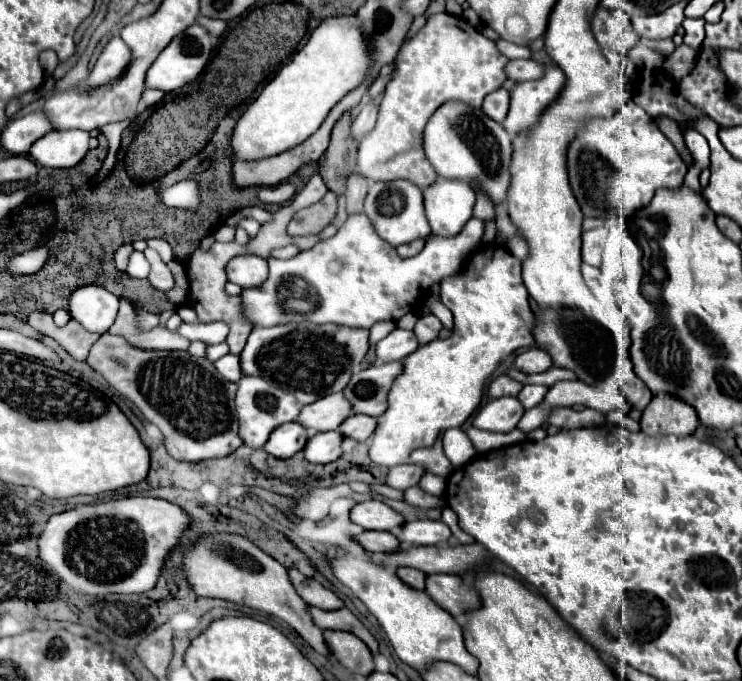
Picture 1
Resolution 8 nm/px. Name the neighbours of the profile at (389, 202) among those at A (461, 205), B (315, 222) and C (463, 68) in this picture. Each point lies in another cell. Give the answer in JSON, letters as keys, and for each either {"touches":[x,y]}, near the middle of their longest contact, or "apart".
{"A":{"touches":[425,212]},"B":"apart","C":{"touches":[399,179]}}

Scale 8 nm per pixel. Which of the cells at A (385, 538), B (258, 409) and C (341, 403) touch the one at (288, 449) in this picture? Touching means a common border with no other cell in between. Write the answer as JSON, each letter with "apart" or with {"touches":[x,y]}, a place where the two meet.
{"A":"apart","B":{"touches":[278,427]},"C":{"touches":[304,426]}}

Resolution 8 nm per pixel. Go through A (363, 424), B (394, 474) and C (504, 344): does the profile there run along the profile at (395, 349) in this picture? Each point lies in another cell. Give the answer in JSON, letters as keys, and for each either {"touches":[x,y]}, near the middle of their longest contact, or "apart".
{"A":"apart","B":"apart","C":{"touches":[411,352]}}

